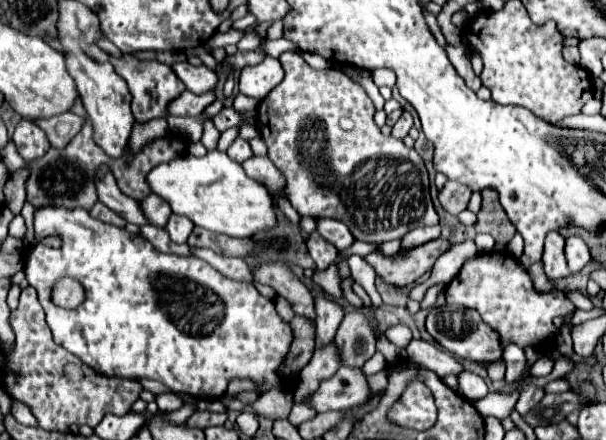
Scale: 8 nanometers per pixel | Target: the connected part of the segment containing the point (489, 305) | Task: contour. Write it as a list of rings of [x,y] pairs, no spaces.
[[[507,249],[477,253],[467,259],[455,279],[445,287],[445,301],[479,311],[481,319],[499,333],[501,349],[515,343],[521,349],[539,347],[543,355],[549,355],[549,343],[551,349],[555,349],[553,339],[557,339],[561,329],[569,325],[569,317],[575,311],[575,305],[569,301],[565,291],[537,291],[531,275]]]

